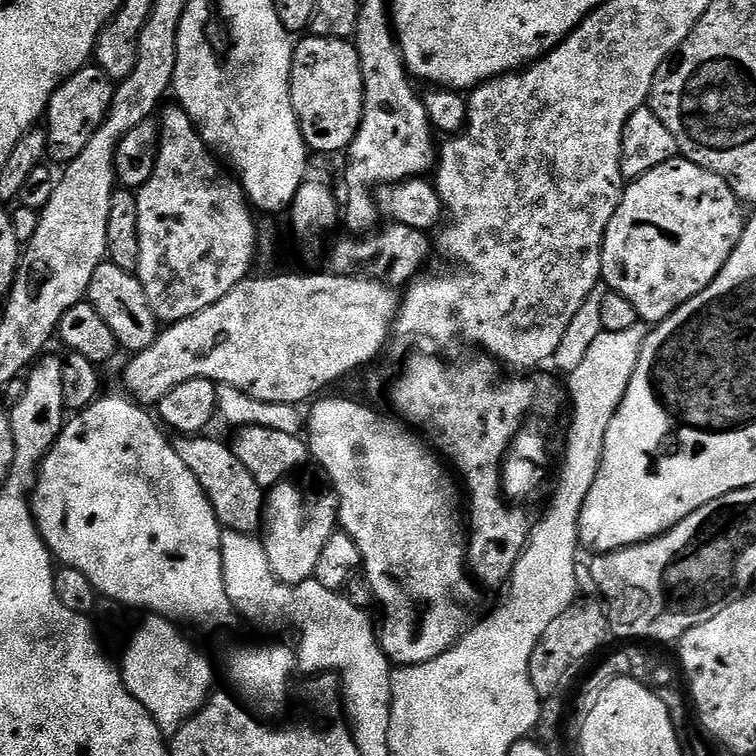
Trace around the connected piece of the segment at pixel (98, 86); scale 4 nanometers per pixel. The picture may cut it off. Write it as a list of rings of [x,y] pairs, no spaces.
[[[89,66],[73,74],[50,98],[46,113],[48,156],[57,165],[69,164],[78,158],[78,154],[82,154],[82,150],[86,150],[90,138],[94,138],[94,130],[98,130],[98,126],[102,126],[108,117],[113,91],[113,80],[101,68]]]

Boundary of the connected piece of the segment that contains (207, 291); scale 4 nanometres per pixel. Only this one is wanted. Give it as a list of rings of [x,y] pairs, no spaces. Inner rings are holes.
[[[178,106],[165,107],[159,113],[158,123],[160,125],[160,149],[158,150],[158,162],[154,162],[154,174],[150,174],[150,182],[146,182],[136,192],[136,201],[138,202],[138,243],[142,250],[142,258],[138,258],[136,272],[142,282],[142,290],[146,290],[146,302],[150,302],[150,310],[154,310],[157,321],[161,325],[176,324],[179,320],[190,318],[226,298],[234,286],[238,286],[242,281],[249,279],[252,268],[252,259],[258,253],[258,231],[256,232],[256,220],[254,209],[248,202],[244,194],[244,187],[241,186],[239,179],[231,171],[224,172],[225,165],[214,155],[211,148],[204,143],[203,138],[197,132],[190,114]]]

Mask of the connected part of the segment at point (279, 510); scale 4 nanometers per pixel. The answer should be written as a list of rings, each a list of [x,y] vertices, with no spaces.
[[[292,478],[281,480],[273,488],[267,489],[262,521],[262,543],[266,550],[266,558],[270,562],[270,570],[284,584],[306,582],[315,577],[322,546],[326,546],[326,538],[330,538],[330,534],[338,528],[337,497],[331,491],[328,493],[319,492],[316,488],[303,488],[294,481]]]

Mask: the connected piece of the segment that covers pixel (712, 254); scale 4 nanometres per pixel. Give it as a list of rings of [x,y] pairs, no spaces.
[[[677,158],[642,174],[625,187],[618,210],[614,210],[610,226],[606,226],[600,267],[603,283],[628,299],[643,323],[649,326],[662,323],[674,310],[690,302],[690,298],[702,294],[722,266],[726,266],[744,233],[746,212],[743,210],[741,200],[718,174],[689,160]]]

